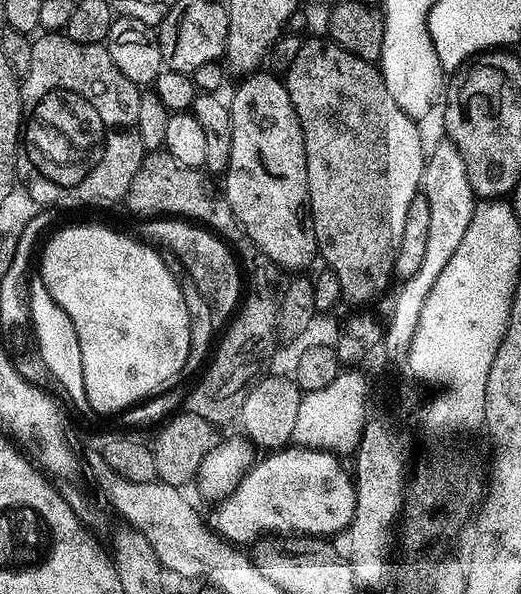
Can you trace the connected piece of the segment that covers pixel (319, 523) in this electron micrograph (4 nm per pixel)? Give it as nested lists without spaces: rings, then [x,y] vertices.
[[[281,448],[266,453],[269,455],[244,474],[232,494],[218,505],[221,507],[217,510],[216,529],[222,538],[234,544],[247,544],[266,532],[292,532],[297,536],[336,536],[353,521],[357,492],[350,471],[348,474],[341,467],[342,459],[328,450],[289,449]]]

